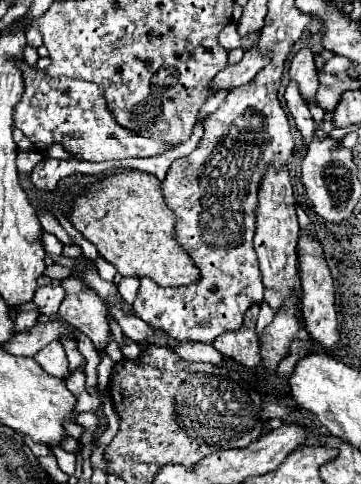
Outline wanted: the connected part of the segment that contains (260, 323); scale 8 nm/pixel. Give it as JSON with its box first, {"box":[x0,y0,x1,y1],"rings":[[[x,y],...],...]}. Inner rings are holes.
{"box":[257,302,275,334],"rings":[[[263,302],[261,304],[261,312],[259,312],[259,320],[257,320],[257,334],[263,332],[263,328],[273,320],[273,316],[275,316],[273,308],[267,302]]]}

